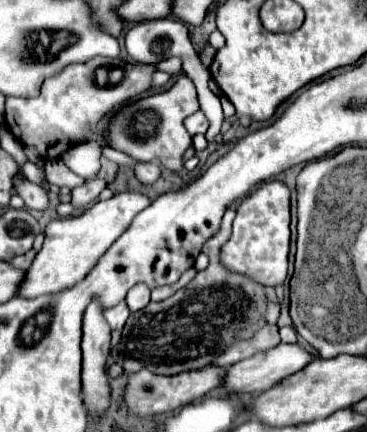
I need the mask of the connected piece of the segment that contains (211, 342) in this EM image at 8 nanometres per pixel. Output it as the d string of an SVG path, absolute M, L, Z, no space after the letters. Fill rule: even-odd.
M229 208L223 216L219 234L207 240L202 247L202 252L211 258L207 270L199 272L171 298L163 302L149 302L143 310L129 316L127 326L123 328L121 344L111 350L113 360L121 364L125 372L139 372L141 368L149 368L155 374L175 376L185 370L203 368L233 344L237 332L265 320L265 306L269 302L265 292L267 286L245 274L235 274L233 270L225 268L219 258L221 246L231 236L233 218L235 210Z

